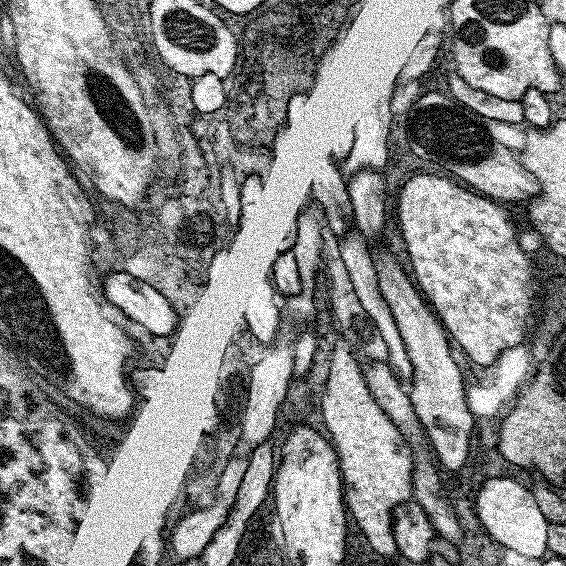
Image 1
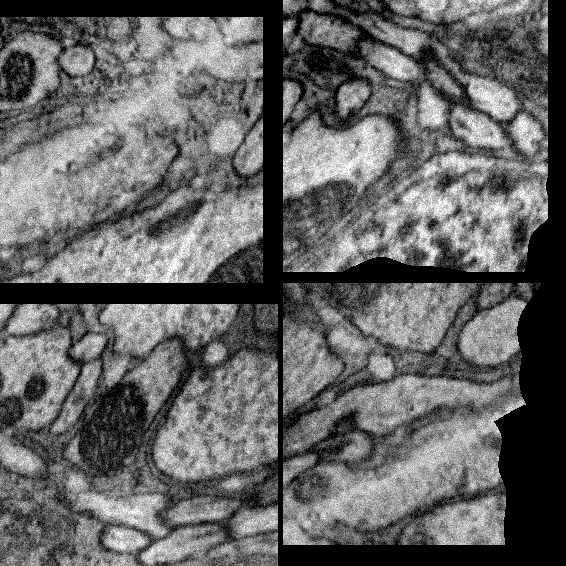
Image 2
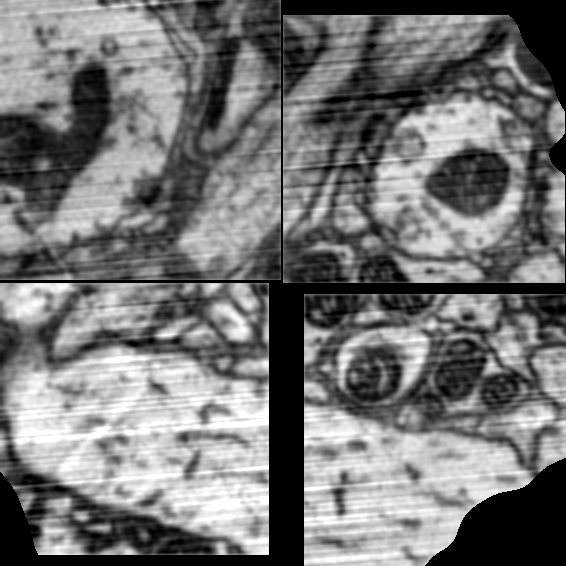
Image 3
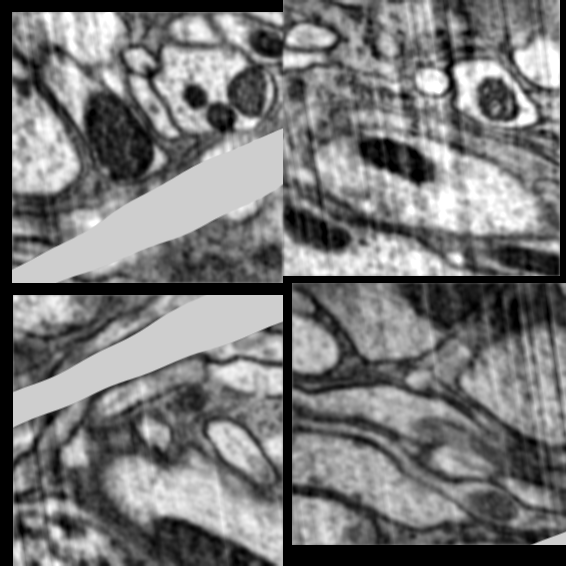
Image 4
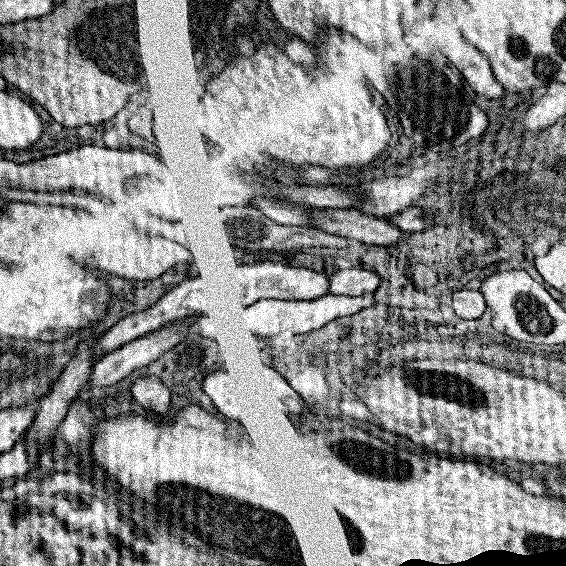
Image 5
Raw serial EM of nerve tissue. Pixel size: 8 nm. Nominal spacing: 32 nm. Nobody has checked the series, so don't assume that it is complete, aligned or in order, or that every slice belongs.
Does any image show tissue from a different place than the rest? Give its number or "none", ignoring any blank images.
3

